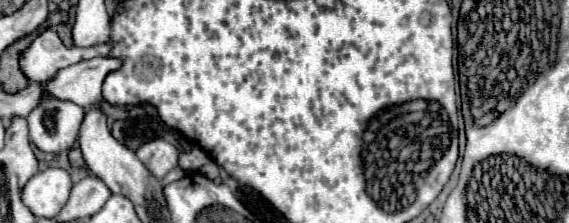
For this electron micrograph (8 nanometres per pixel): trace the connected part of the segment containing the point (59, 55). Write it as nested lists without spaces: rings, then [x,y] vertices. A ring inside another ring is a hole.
[[[53,28],[43,30],[23,52],[19,52],[19,68],[29,82],[45,84],[55,78],[61,68],[77,64],[81,60],[91,60],[95,56],[105,56],[109,46],[97,44],[91,48],[71,46],[67,48]]]

